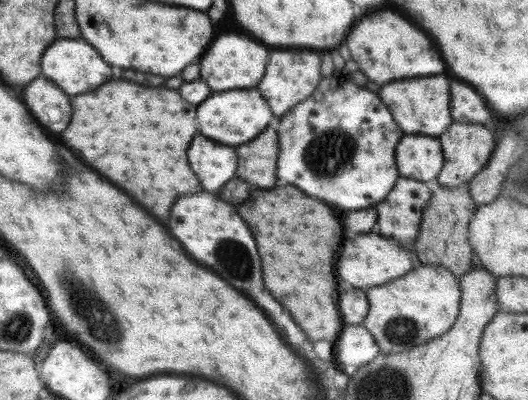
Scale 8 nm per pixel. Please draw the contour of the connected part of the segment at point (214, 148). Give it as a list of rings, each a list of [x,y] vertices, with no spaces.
[[[199,134],[191,140],[187,160],[201,182],[201,188],[212,195],[217,194],[219,188],[235,176],[237,157],[234,147],[215,144]]]

